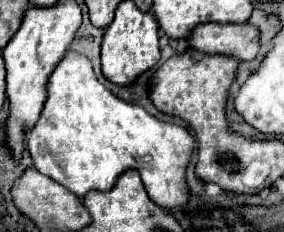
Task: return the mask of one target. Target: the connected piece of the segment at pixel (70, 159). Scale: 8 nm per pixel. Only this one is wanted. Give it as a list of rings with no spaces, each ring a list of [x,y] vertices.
[[[67,51],[49,85],[49,101],[37,125],[27,133],[27,149],[39,173],[67,187],[81,199],[89,191],[109,191],[125,171],[139,171],[141,181],[159,207],[169,213],[189,201],[185,169],[193,155],[191,133],[173,123],[159,121],[139,105],[115,97],[93,73],[87,57]]]

